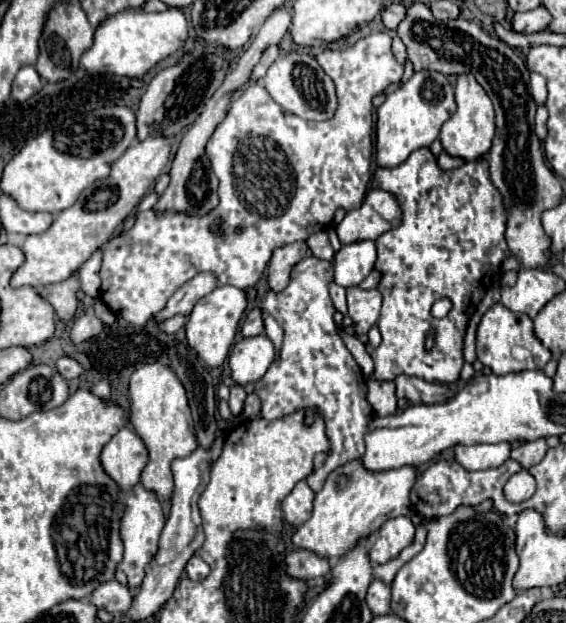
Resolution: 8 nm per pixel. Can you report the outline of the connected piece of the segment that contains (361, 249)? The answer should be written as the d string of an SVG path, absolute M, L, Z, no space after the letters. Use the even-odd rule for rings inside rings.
M356 241L344 245L334 255L334 283L344 289L360 285L376 263L376 247L374 241Z

